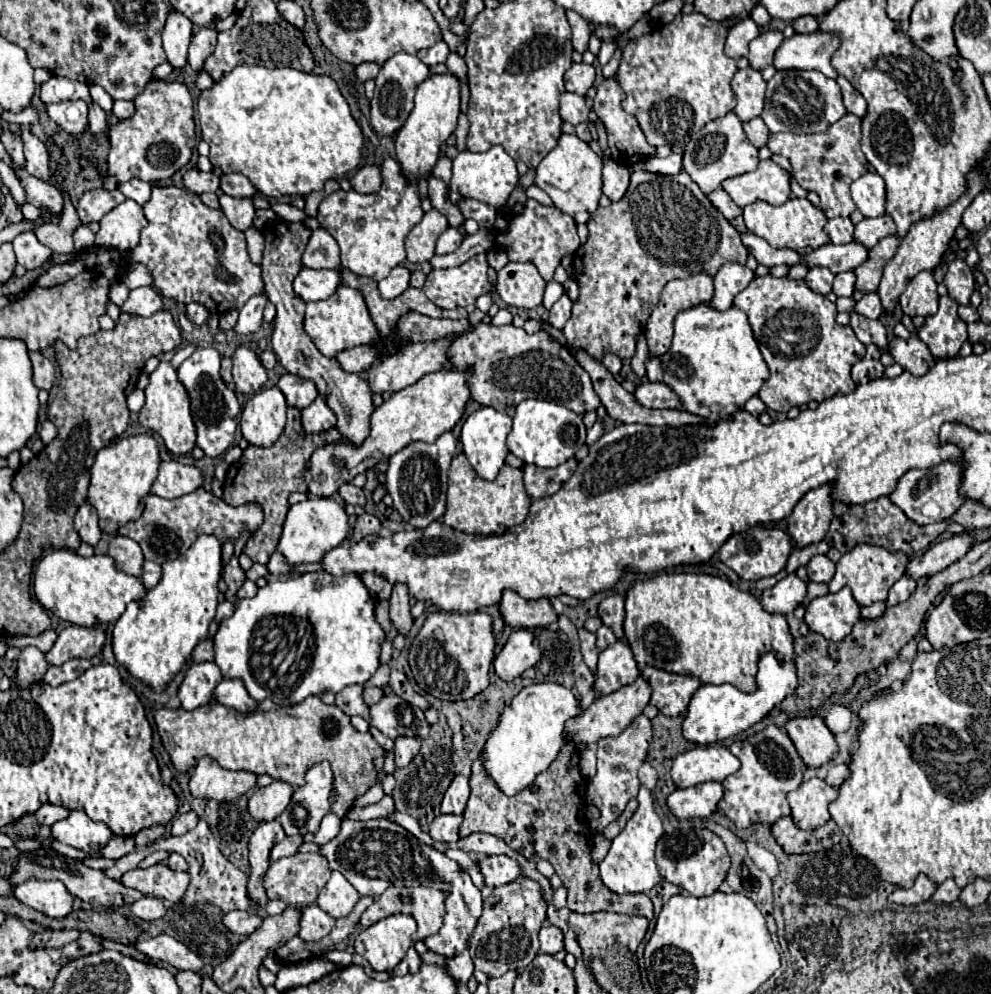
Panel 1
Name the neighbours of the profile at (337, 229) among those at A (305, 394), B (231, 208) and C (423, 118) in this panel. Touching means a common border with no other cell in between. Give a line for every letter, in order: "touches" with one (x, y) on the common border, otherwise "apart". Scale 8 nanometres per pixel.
A: apart
B: apart
C: touches (402, 173)

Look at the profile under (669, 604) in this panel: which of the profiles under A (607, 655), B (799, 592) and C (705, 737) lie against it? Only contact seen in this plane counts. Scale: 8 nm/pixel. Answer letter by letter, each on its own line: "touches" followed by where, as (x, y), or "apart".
A: touches (632, 653)
B: touches (767, 610)
C: touches (755, 675)

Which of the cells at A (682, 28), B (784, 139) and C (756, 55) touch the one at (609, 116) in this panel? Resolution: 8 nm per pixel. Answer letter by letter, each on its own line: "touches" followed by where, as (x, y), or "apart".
A: touches (632, 114)
B: apart
C: apart

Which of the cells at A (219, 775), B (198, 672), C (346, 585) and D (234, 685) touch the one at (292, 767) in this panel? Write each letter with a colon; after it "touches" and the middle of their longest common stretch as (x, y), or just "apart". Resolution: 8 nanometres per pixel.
A: touches (223, 766)
B: touches (194, 708)
C: touches (290, 704)
D: touches (233, 708)

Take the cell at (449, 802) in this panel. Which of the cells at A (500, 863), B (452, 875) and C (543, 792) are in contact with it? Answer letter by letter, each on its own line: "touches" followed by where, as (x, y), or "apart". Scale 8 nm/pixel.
A: apart
B: apart
C: touches (468, 796)

